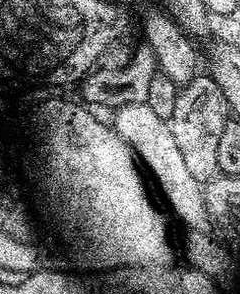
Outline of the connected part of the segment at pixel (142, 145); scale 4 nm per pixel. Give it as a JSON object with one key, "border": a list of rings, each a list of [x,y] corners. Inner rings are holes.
{"border":[[[128,103],[127,105],[123,105],[122,107],[116,108],[114,115],[117,115],[117,116],[115,116],[114,119],[111,119],[111,126],[113,130],[117,131],[119,135],[123,137],[125,141],[127,141],[127,145],[130,147],[130,149],[132,149],[134,155],[137,156],[140,166],[144,168],[144,170],[147,172],[148,178],[152,180],[152,182],[155,184],[155,187],[156,187],[155,182],[157,182],[157,187],[159,190],[161,190],[161,195],[162,195],[162,196],[160,195],[160,198],[162,200],[164,200],[163,198],[165,198],[166,201],[169,202],[170,207],[174,211],[174,212],[172,211],[172,214],[175,216],[175,219],[176,219],[175,214],[177,214],[178,221],[182,223],[182,225],[184,226],[183,228],[185,229],[209,231],[211,227],[211,220],[209,217],[209,210],[207,209],[207,201],[205,200],[204,186],[202,185],[200,181],[198,181],[198,179],[195,178],[195,176],[192,175],[190,170],[187,169],[187,164],[184,163],[183,156],[181,154],[181,151],[179,150],[179,144],[175,142],[175,133],[171,133],[171,129],[169,128],[169,121],[160,118],[158,114],[154,112],[154,110],[148,107],[147,103]]]}

